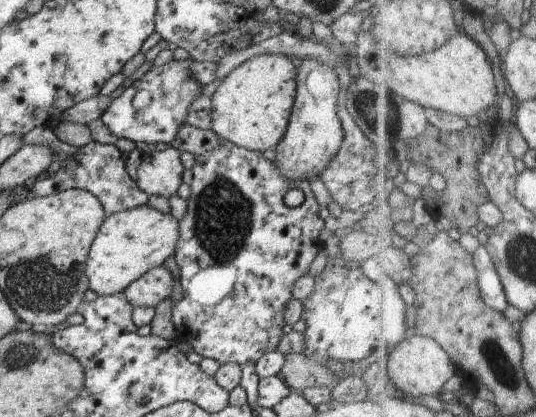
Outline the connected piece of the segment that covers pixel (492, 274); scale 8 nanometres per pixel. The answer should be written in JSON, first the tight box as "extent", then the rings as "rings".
{"extent":[474,246,511,313],"rings":[[[480,246],[474,254],[480,273],[483,299],[491,307],[505,313],[511,306],[508,290],[504,286],[503,274],[499,273],[495,260],[487,246]]]}

